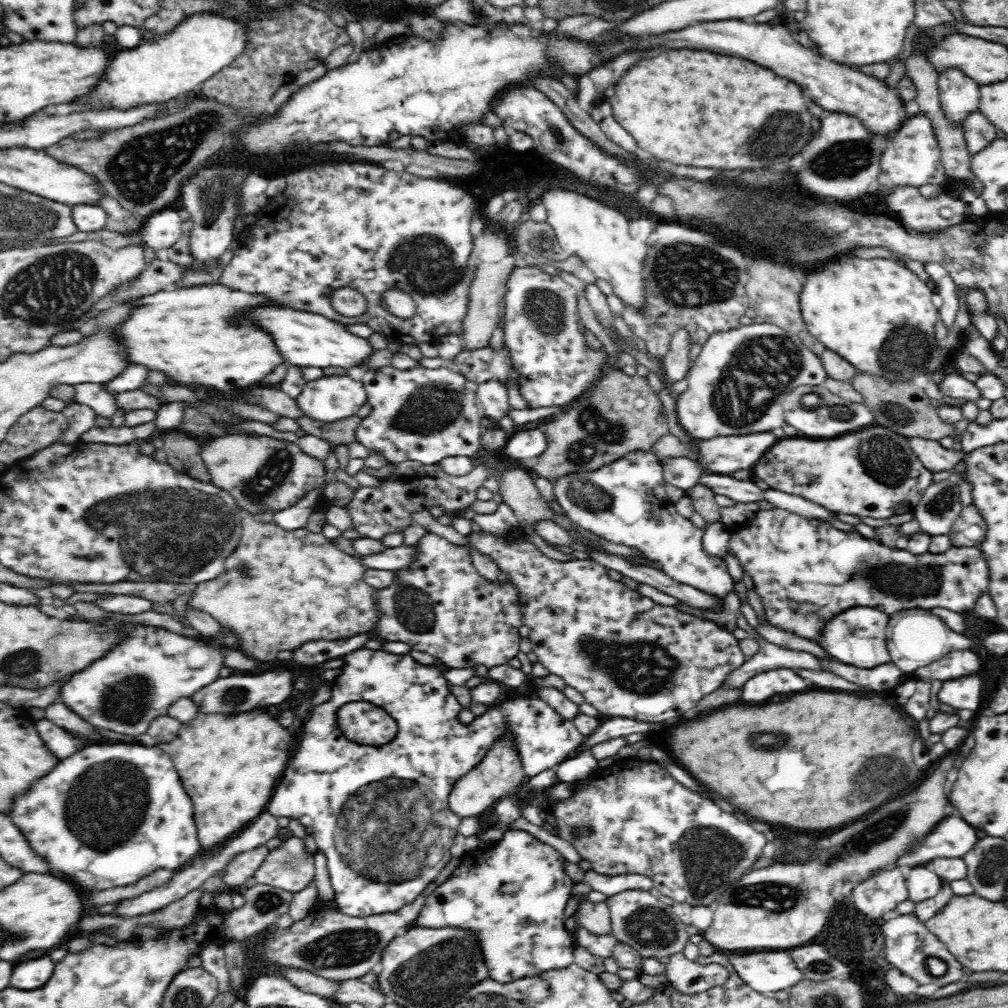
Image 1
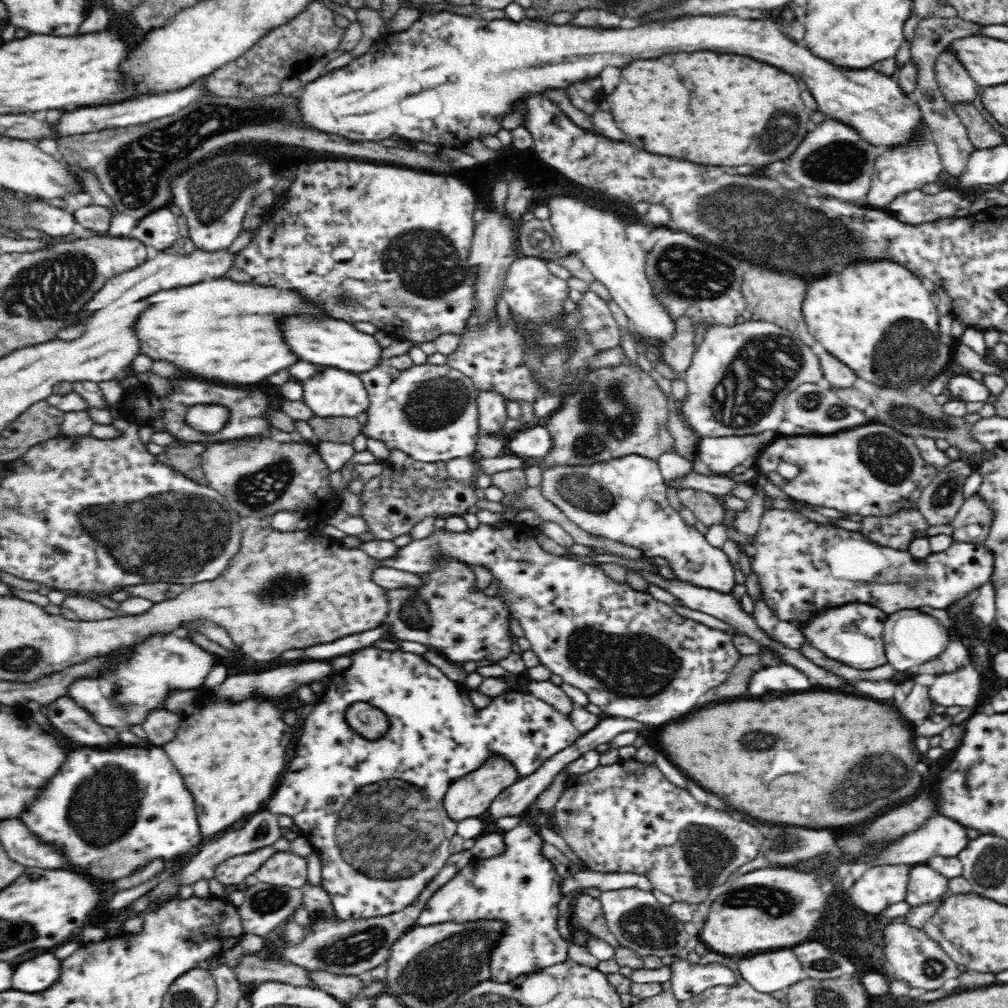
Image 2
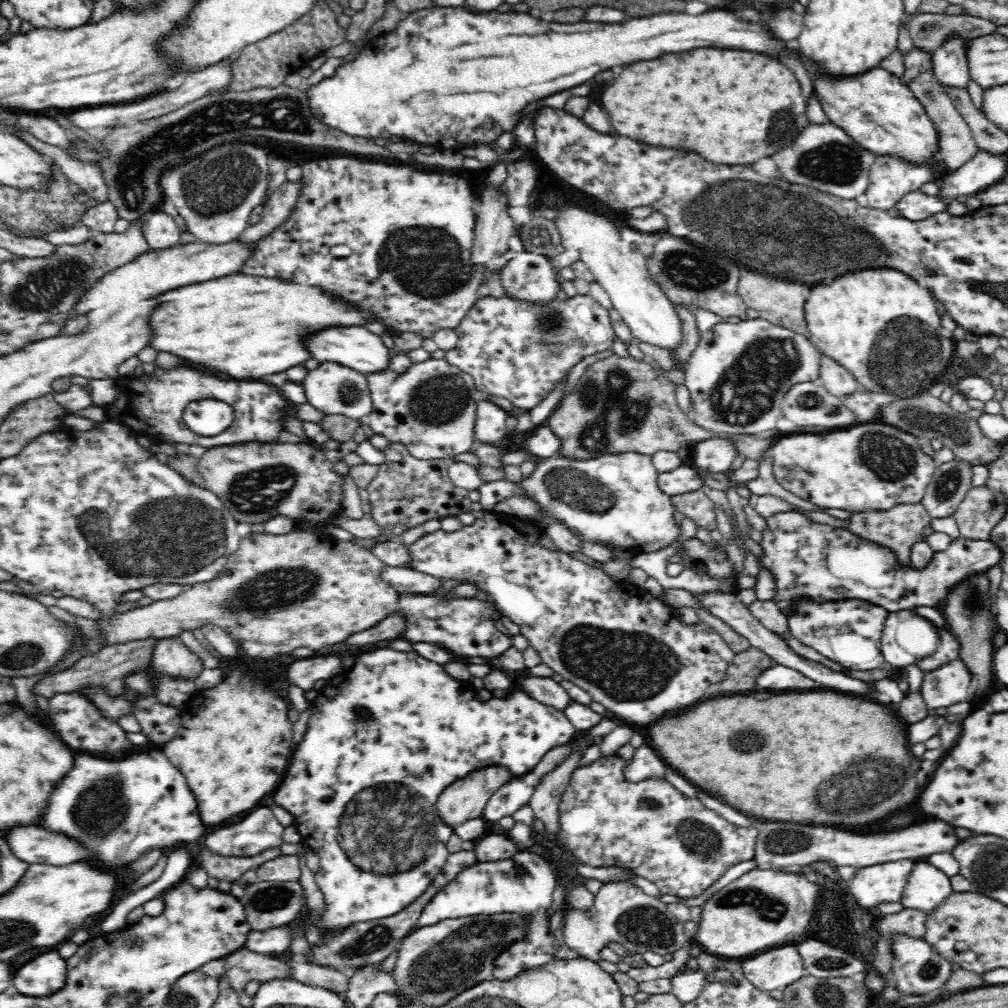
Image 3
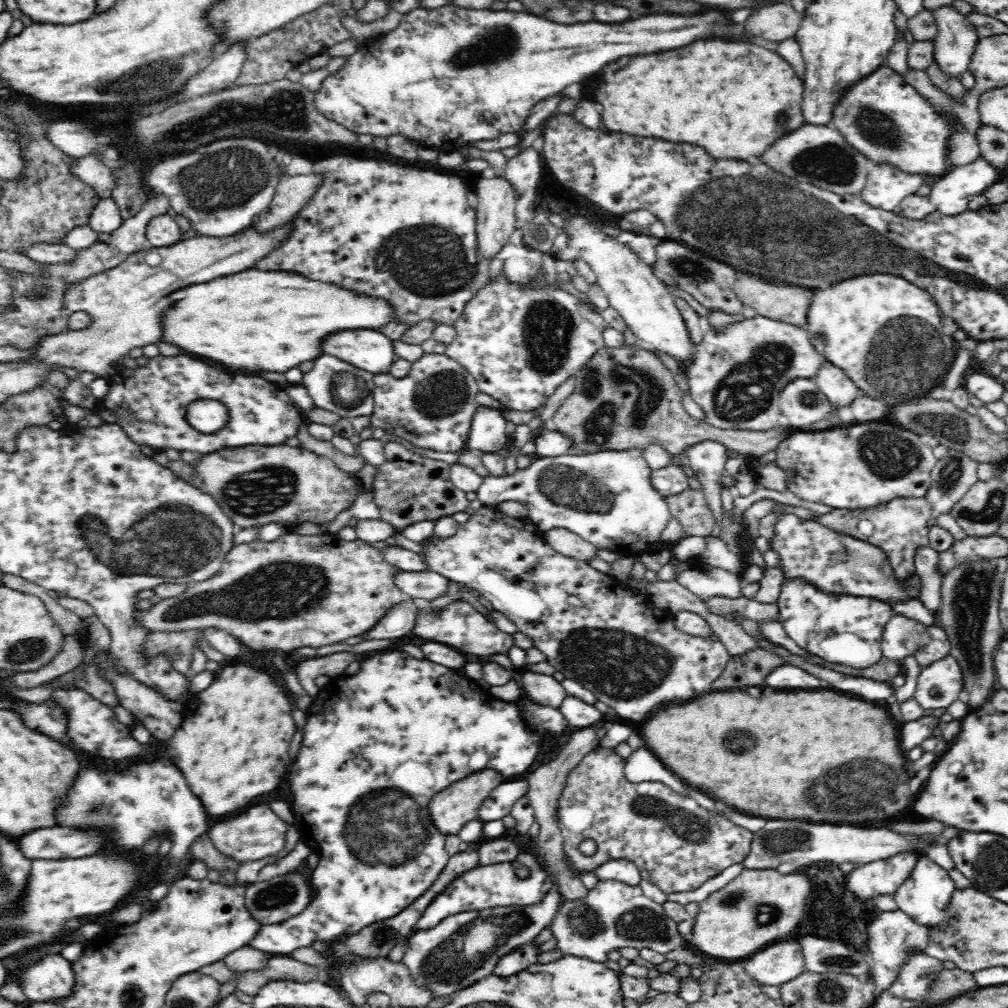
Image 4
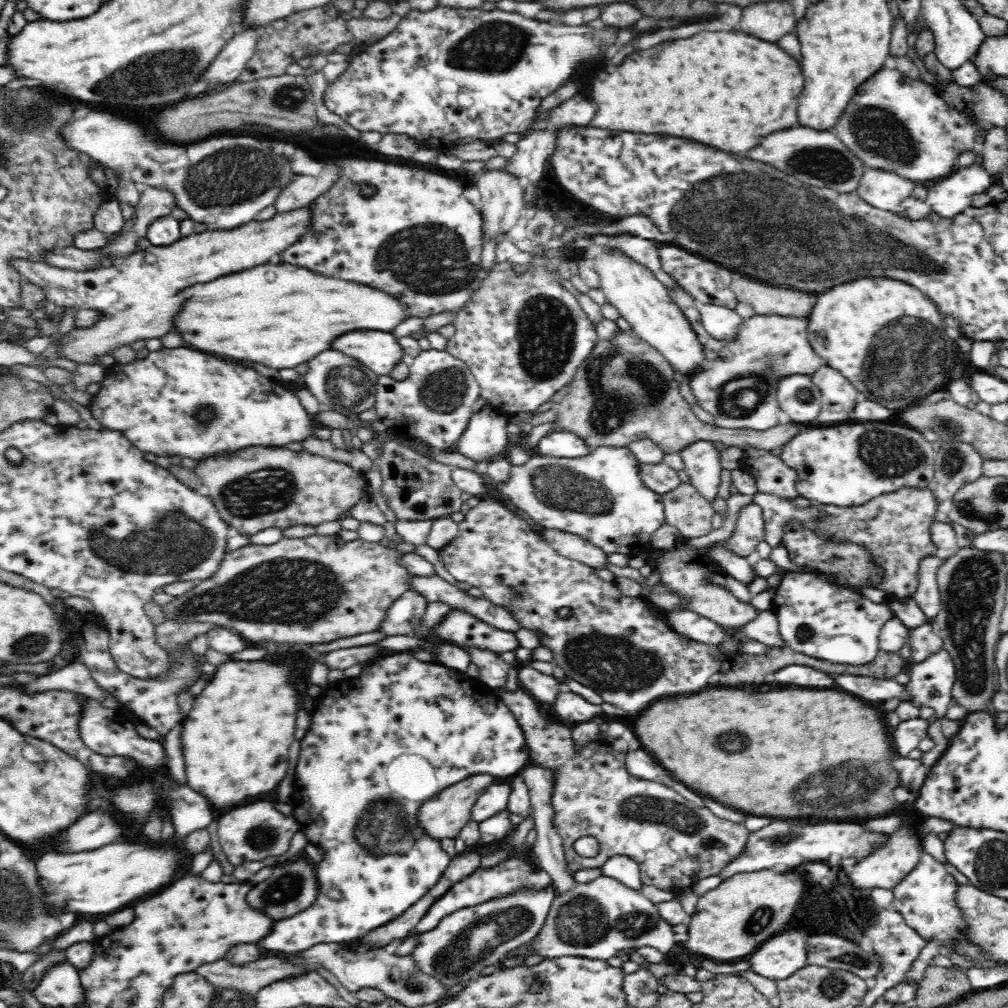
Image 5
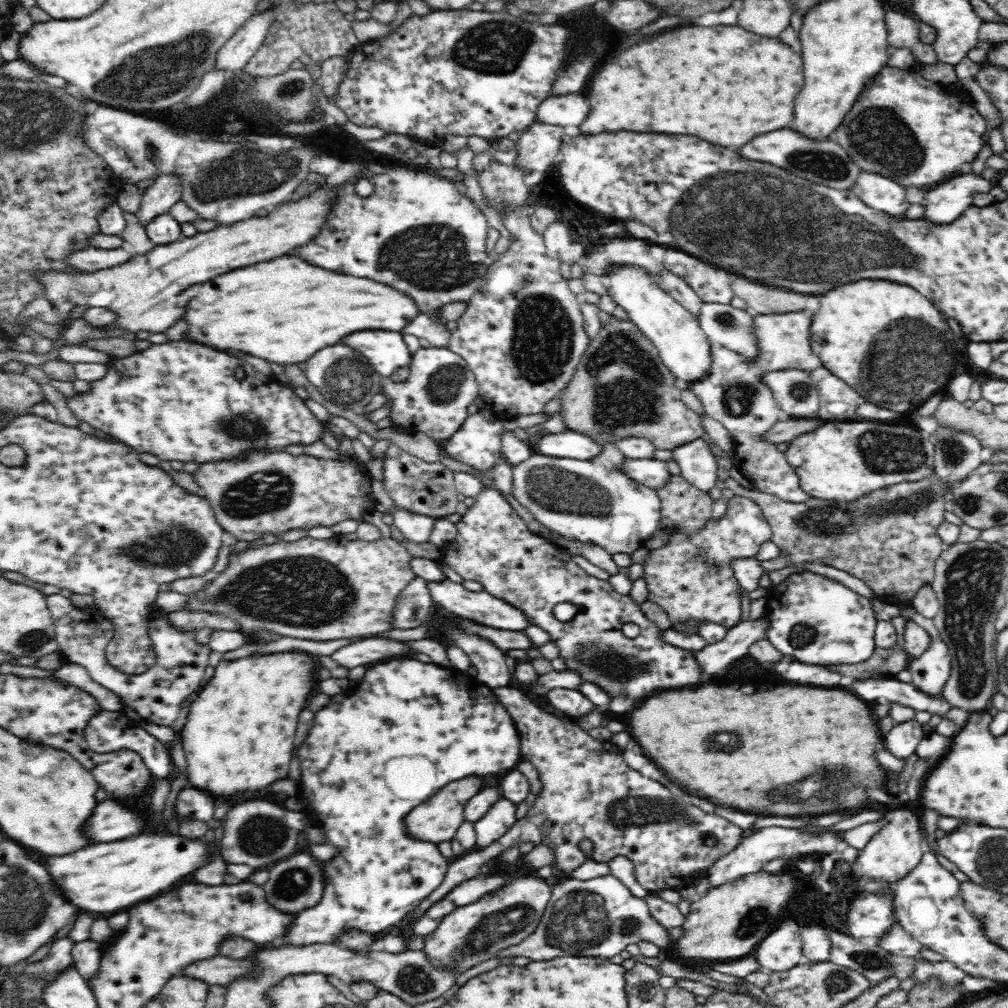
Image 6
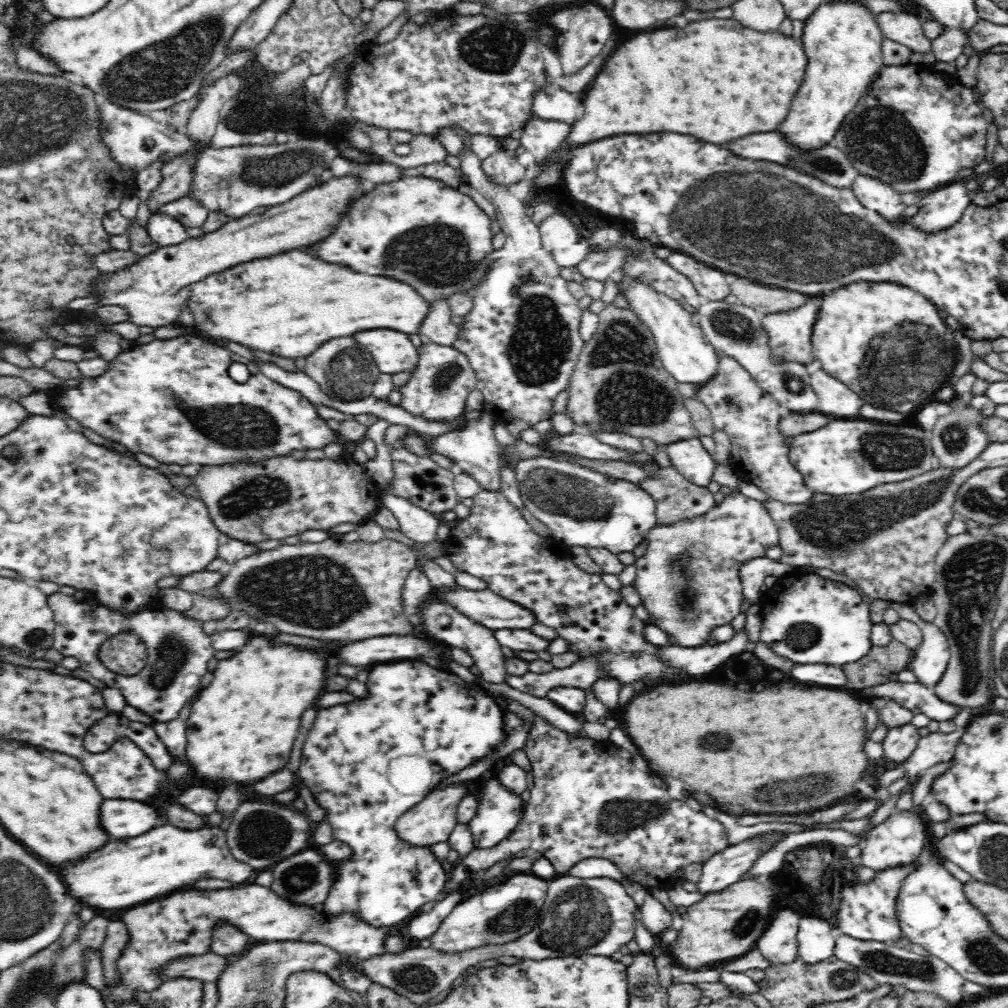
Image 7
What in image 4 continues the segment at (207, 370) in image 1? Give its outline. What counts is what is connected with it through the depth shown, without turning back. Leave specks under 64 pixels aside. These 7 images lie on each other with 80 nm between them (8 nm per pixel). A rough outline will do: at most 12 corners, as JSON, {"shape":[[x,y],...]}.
{"shape":[[254,268],[192,284],[162,342],[285,373],[382,299]]}

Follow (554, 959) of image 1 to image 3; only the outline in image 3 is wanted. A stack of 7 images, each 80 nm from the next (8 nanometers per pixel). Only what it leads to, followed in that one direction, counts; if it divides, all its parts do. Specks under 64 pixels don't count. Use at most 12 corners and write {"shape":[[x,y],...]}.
{"shape":[[513,814],[512,858],[472,860],[417,926],[518,914],[524,936],[498,954],[494,978],[554,962],[556,870],[535,844],[534,814]]}

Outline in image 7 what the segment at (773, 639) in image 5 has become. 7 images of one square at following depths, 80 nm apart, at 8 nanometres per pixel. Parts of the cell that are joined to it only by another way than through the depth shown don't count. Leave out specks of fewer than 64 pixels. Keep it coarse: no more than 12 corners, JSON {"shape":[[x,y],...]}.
{"shape":[[741,628],[726,642],[661,646],[661,658],[693,675],[709,676],[746,652]]}

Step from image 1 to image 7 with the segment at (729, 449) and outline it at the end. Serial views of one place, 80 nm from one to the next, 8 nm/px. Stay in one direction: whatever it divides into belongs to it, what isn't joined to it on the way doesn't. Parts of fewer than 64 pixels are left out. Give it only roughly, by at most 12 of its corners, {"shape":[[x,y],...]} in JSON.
{"shape":[[699,438],[668,447],[675,470],[708,488],[716,463]]}

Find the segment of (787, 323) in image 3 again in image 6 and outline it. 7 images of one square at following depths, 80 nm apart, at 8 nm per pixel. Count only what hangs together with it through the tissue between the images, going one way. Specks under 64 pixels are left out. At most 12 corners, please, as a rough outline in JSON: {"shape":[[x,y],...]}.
{"shape":[[730,276],[754,315],[800,312],[804,294]]}

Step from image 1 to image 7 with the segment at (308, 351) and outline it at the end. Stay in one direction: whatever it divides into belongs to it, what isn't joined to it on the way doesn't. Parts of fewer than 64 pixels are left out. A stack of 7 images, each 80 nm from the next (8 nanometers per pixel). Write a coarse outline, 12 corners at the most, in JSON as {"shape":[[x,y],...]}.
{"shape":[[404,332],[354,334],[380,373],[411,371],[418,351]]}

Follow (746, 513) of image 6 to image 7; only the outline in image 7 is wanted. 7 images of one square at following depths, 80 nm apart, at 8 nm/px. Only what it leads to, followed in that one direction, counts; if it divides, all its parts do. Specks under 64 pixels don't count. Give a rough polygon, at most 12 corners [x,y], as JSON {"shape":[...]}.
{"shape":[[736,491],[647,532],[633,584],[676,644],[701,647],[779,539]]}

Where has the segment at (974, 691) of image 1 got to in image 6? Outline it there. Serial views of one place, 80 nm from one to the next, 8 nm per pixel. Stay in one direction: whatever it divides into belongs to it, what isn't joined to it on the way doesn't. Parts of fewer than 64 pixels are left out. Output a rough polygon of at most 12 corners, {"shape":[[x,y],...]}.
{"shape":[[908,609],[914,623],[933,638],[908,669],[923,694],[944,699],[951,658],[931,618]]}

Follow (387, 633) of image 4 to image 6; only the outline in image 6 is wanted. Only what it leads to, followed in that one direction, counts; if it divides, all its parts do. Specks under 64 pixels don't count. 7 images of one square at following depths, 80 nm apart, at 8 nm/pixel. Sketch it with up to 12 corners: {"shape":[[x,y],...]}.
{"shape":[[423,578],[398,595],[392,626],[400,630],[426,622],[434,605]]}

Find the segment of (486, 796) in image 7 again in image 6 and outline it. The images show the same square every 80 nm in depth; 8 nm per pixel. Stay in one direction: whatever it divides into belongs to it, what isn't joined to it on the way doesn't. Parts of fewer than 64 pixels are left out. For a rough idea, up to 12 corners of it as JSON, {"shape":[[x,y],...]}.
{"shape":[[502,797],[474,823],[478,846],[496,842],[517,821]]}

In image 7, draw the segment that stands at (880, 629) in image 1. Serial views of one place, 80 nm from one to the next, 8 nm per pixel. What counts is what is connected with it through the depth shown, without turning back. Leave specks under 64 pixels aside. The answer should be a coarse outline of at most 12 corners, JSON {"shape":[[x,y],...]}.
{"shape":[[790,572],[761,595],[760,640],[796,664],[872,648],[868,602]]}

